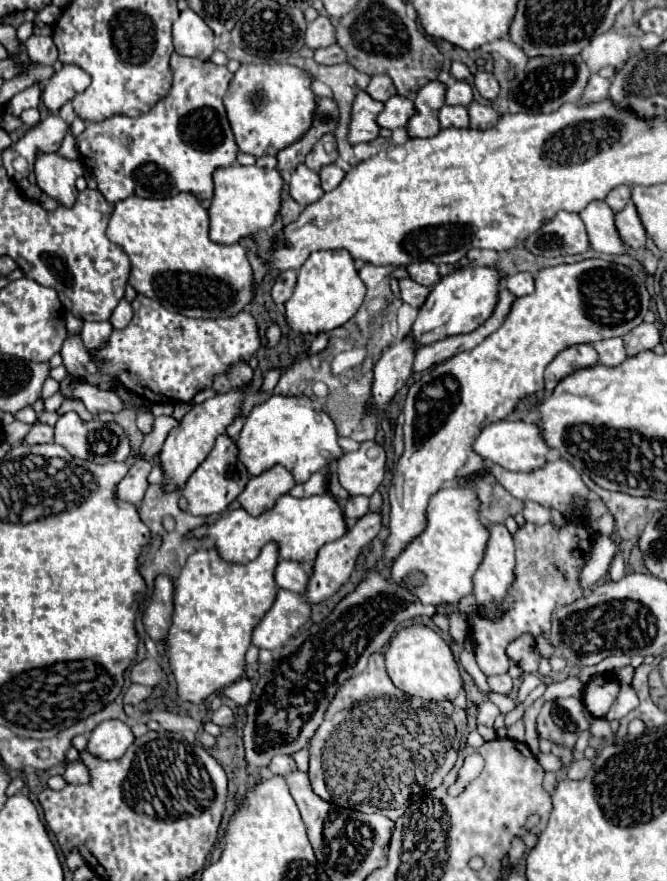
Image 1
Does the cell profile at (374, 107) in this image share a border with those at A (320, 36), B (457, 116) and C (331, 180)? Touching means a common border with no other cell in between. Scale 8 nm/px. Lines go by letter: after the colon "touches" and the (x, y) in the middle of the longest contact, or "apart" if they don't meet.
A: apart
B: apart
C: apart

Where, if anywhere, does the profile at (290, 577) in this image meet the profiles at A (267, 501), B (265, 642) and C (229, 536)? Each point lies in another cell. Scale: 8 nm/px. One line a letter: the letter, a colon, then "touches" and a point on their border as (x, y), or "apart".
A: apart
B: touches (291, 590)
C: touches (296, 560)

